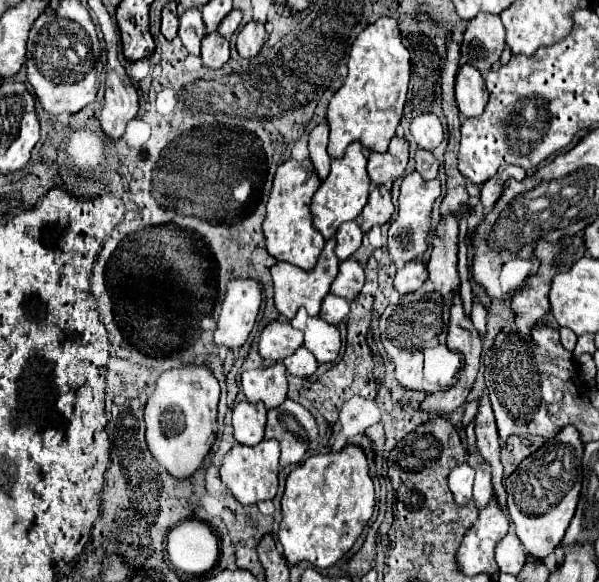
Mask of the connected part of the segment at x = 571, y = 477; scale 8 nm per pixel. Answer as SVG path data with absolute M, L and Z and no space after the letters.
M574 425L564 427L554 439L546 441L532 457L512 473L506 481L506 507L514 533L518 535L528 557L534 561L544 561L560 545L570 519L574 517L578 495L580 495L580 477L582 477L582 447L580 433Z

